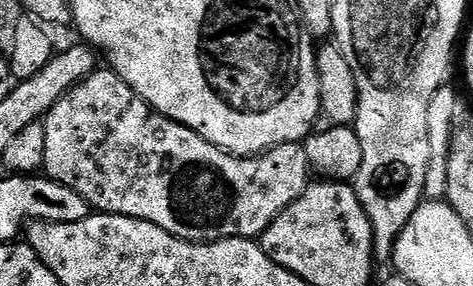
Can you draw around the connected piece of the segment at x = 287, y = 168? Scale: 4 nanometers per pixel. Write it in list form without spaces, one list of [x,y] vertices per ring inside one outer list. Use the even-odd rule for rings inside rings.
[[[96,70],[69,89],[47,113],[43,129],[45,162],[42,171],[48,180],[61,182],[61,186],[69,186],[69,190],[81,194],[96,213],[153,222],[153,226],[161,226],[161,230],[169,230],[169,234],[182,240],[194,240],[197,244],[238,236],[243,240],[262,237],[273,218],[301,198],[313,176],[302,143],[277,146],[257,156],[232,156],[149,107],[110,70]]]

